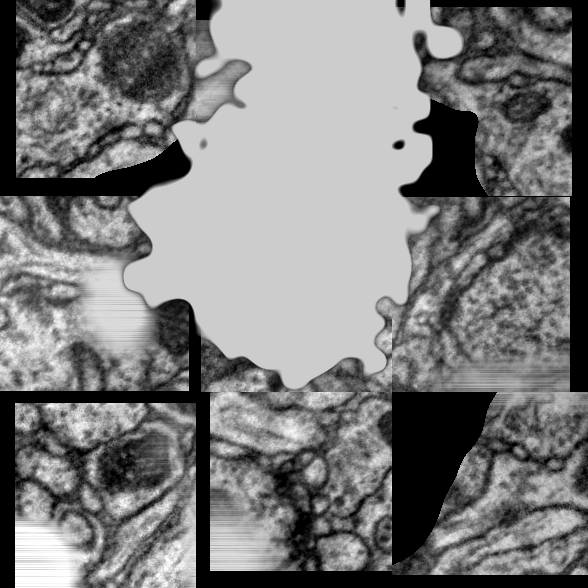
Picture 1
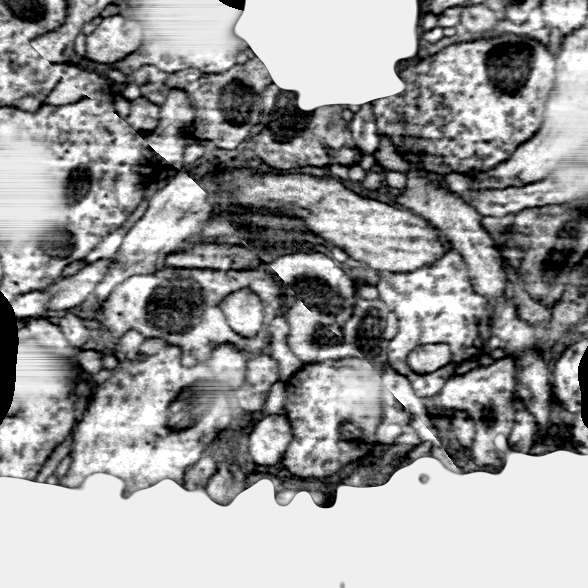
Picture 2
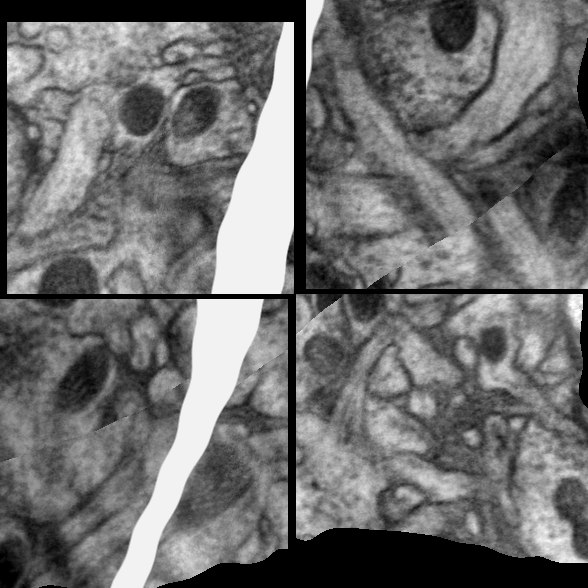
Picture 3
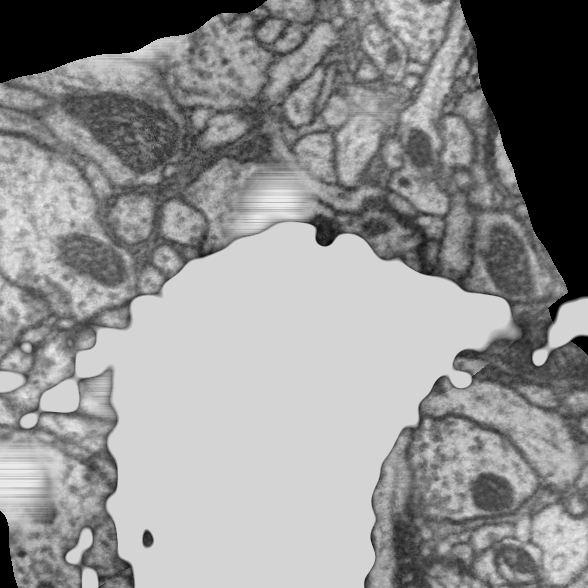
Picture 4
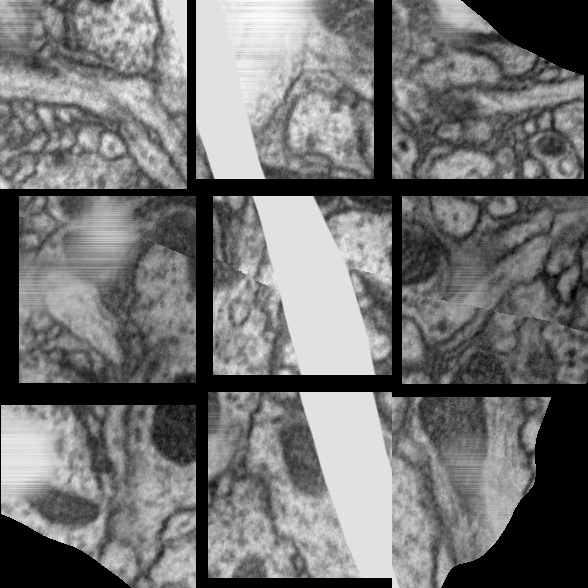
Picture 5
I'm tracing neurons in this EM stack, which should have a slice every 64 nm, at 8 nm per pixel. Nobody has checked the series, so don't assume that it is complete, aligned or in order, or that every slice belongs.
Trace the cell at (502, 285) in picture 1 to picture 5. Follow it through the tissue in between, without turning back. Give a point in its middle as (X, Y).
(116, 15)

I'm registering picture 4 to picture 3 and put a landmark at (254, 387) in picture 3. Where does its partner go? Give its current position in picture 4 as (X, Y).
(192, 209)

